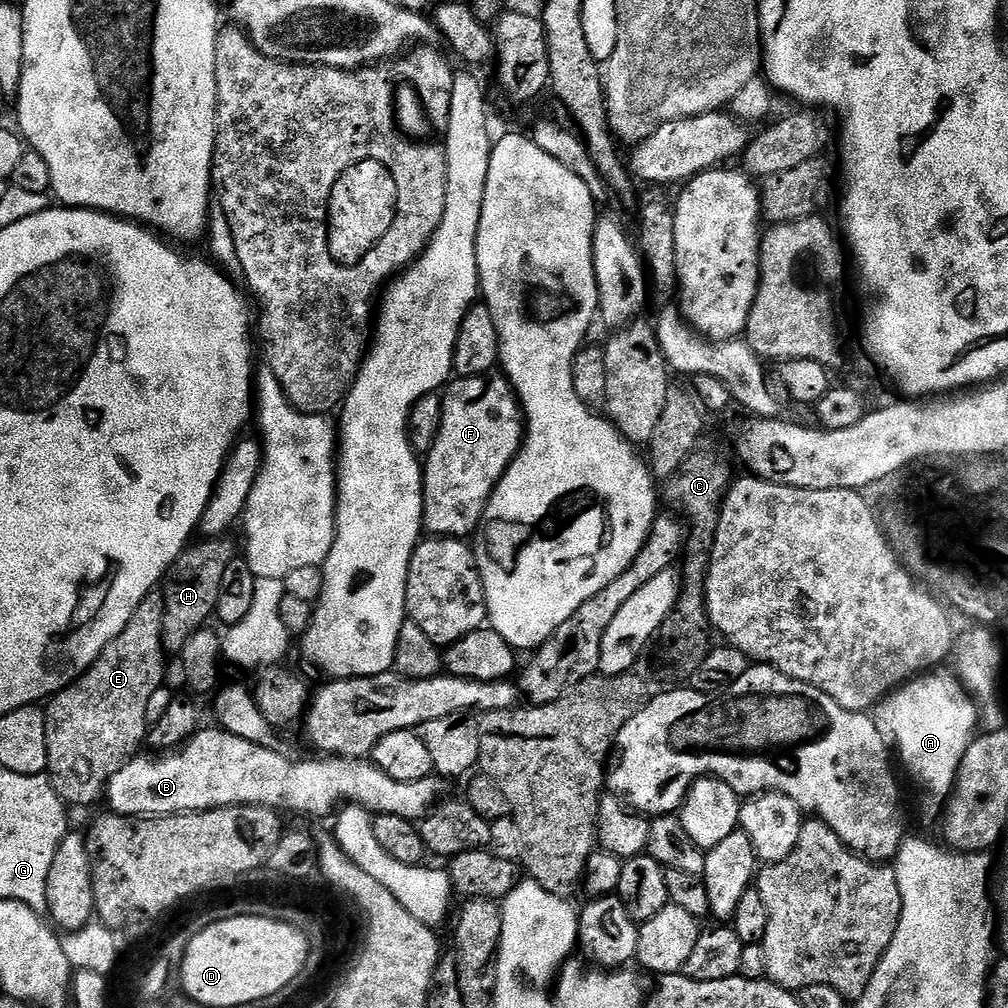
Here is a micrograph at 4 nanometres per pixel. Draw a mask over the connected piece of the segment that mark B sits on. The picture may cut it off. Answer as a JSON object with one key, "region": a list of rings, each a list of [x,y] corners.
{"region":[[[219,726],[201,727],[183,747],[157,755],[157,760],[144,755],[137,755],[111,776],[106,802],[117,816],[155,818],[253,804],[331,817],[341,805],[351,802],[372,814],[394,814],[419,822],[445,795],[445,781],[436,774],[418,782],[398,782],[364,758],[291,760],[291,755],[246,742],[246,738],[238,738]]]}

